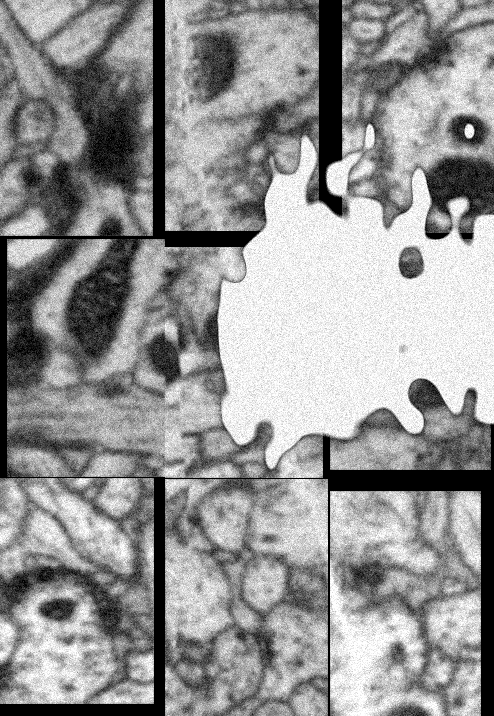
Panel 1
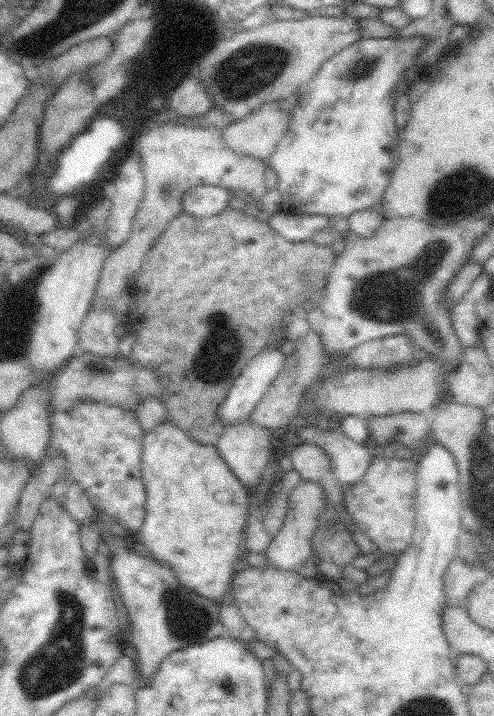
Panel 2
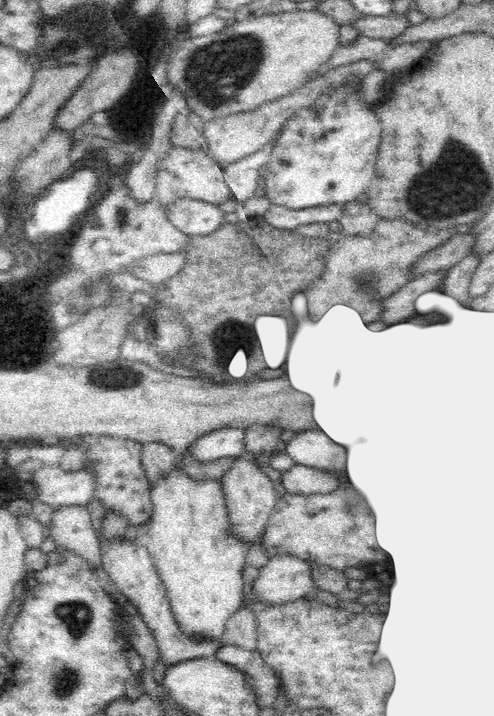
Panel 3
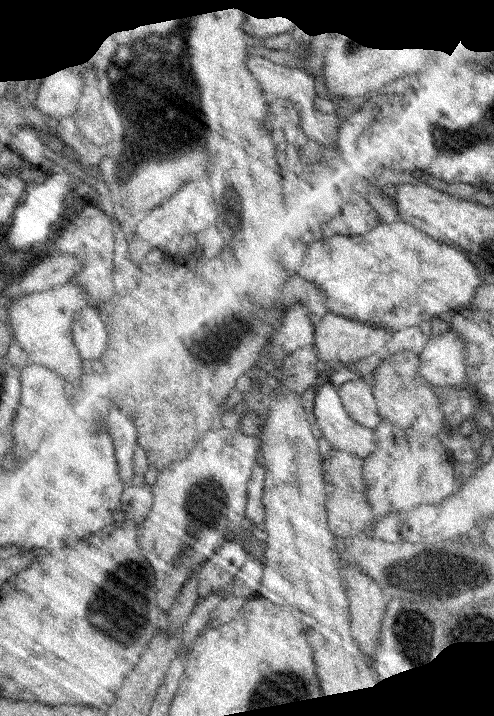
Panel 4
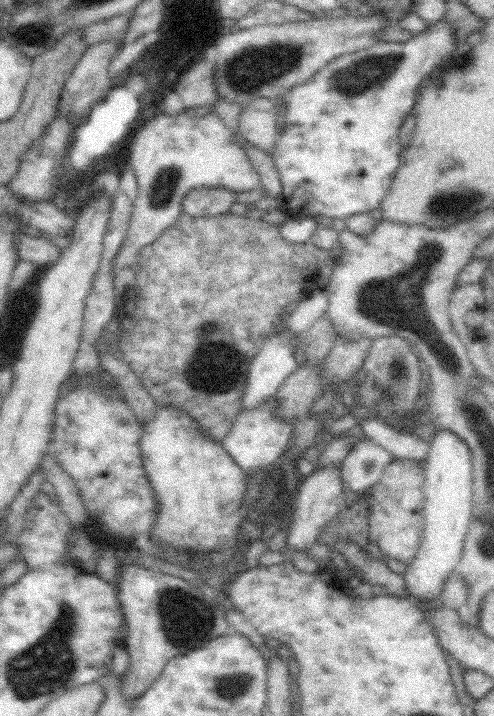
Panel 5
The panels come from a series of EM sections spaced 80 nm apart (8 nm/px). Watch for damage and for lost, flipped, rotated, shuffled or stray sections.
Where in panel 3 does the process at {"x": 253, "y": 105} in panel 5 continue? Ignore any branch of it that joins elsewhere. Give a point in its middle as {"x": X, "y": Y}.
{"x": 234, "y": 137}

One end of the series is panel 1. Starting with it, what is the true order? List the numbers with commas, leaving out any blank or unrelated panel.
1, 3, 4, 2, 5

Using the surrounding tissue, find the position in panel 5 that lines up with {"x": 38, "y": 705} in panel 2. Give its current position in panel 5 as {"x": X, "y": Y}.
{"x": 30, "y": 705}

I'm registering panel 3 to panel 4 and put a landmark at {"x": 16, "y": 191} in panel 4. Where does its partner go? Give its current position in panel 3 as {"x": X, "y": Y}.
{"x": 52, "y": 172}

